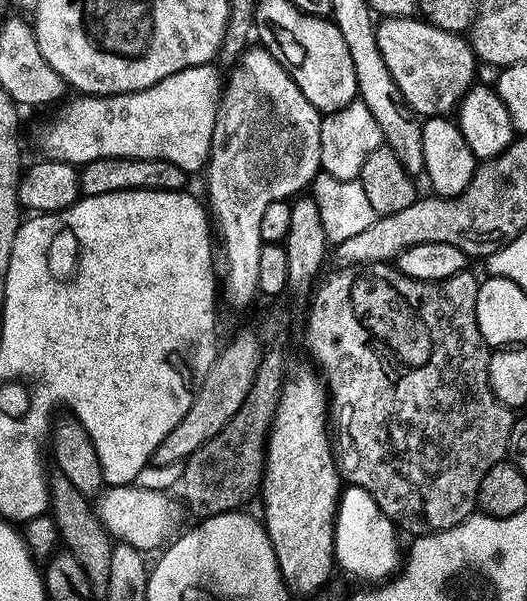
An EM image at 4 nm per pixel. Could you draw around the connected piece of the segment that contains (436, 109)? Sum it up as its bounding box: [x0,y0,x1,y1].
[375,17,477,116]

